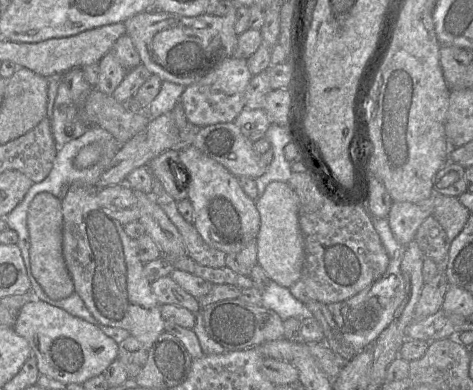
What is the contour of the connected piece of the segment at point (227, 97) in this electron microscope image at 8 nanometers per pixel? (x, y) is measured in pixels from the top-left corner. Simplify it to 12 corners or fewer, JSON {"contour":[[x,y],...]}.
{"contour":[[247,59],[216,63],[181,94],[199,127],[233,122],[252,79]]}

